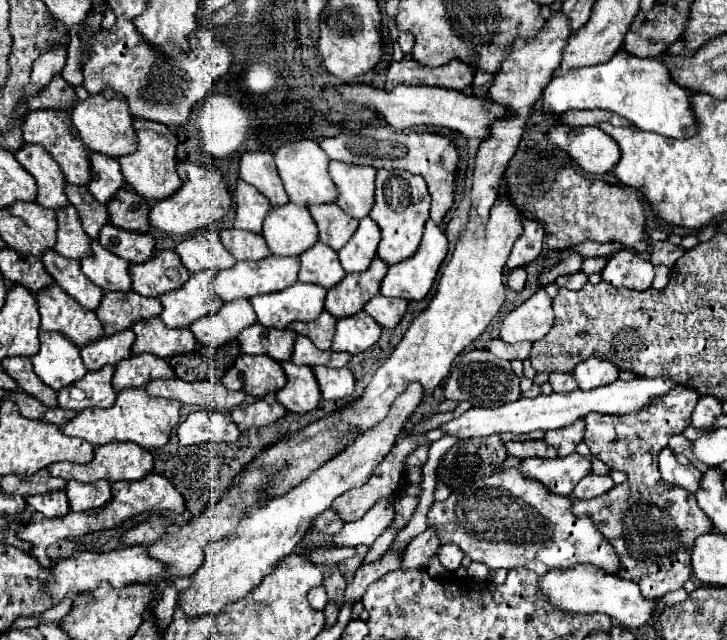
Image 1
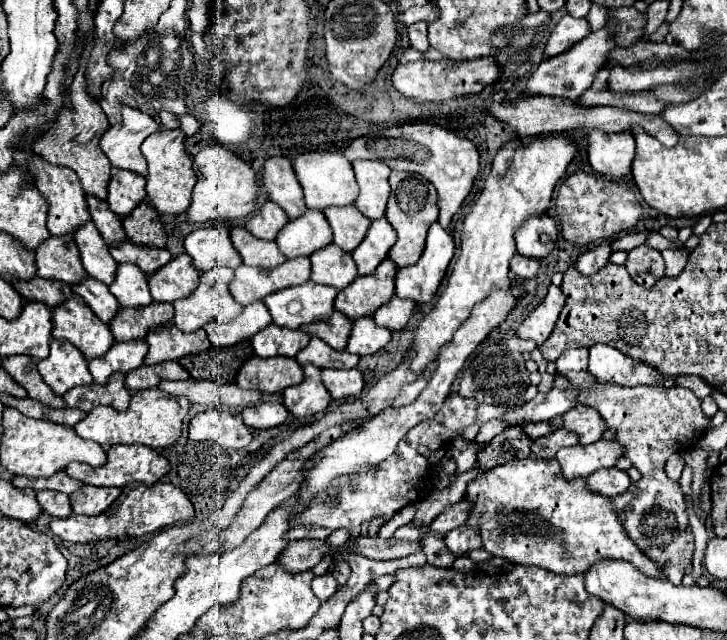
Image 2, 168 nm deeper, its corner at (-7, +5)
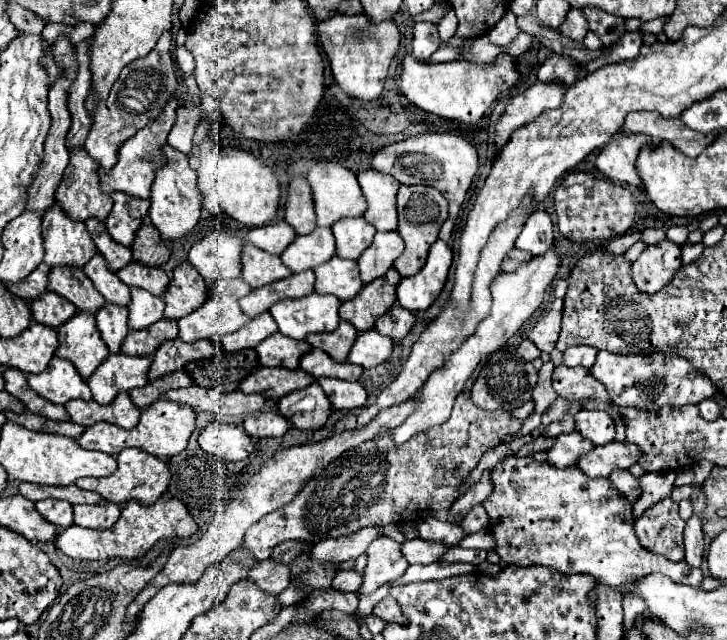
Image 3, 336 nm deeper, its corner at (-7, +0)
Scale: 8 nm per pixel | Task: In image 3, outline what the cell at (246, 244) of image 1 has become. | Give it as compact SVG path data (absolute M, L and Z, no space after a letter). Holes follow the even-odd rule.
M244 245L244 261L242 261L242 279L250 287L262 287L280 279L290 277L292 271L284 267L280 257L272 257L270 253L264 253L256 249L254 245Z

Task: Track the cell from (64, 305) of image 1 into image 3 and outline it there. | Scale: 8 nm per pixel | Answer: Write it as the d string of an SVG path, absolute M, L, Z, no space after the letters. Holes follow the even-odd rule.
M78 313L68 325L60 325L56 357L72 361L82 379L88 379L96 367L108 357L108 349L100 339L92 313Z

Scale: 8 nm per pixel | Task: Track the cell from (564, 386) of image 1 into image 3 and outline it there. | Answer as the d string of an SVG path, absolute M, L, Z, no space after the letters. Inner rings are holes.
M584 345L570 347L564 351L564 365L568 365L568 367L582 365L582 367L590 369L596 361L596 353L598 353L596 347L584 347Z

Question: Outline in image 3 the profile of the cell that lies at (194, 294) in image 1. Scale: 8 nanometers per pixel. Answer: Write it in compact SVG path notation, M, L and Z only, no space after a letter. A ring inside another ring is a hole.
M220 279L214 283L212 287L212 295L206 299L206 303L202 307L198 307L196 311L192 311L190 315L178 319L178 337L186 343L198 341L198 339L210 339L214 335L228 335L238 331L240 327L244 327L246 323L250 323L250 317L242 313L238 299L248 295L252 291L252 287L248 283L244 283L244 279Z

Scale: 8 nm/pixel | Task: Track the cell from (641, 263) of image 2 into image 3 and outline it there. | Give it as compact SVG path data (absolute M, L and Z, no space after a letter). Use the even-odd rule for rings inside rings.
M664 239L656 245L648 245L648 249L634 261L632 277L640 291L656 293L682 265L680 245Z

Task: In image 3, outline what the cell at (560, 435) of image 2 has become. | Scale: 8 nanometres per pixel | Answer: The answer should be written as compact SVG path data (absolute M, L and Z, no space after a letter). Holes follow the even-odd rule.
M578 431L566 433L566 435L556 437L554 447L548 451L548 463L550 463L550 465L556 465L556 467L560 467L560 469L576 467L578 459L580 459L582 455L586 455L590 449L594 449L592 441L580 437Z

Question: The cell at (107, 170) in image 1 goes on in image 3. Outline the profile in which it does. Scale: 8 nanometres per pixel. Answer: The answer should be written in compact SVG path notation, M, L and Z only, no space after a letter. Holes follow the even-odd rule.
M112 193L112 199L114 207L106 219L106 231L116 243L130 247L136 231L142 227L148 215L150 201L132 201L130 197L124 197L124 193Z

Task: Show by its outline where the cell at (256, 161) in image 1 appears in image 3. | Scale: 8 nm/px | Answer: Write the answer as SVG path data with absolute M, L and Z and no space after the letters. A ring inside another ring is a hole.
M296 177L290 183L284 219L294 227L298 235L308 235L316 229L312 189L304 177Z

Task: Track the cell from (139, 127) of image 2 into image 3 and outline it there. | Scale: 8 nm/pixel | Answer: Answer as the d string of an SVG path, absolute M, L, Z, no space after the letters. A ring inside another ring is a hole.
M171 99L156 119L150 121L146 127L138 129L136 135L130 137L120 147L118 163L112 167L110 175L102 177L100 189L102 189L104 195L112 195L114 191L120 191L120 193L126 193L126 195L136 197L136 199L148 199L150 197L150 187L152 187L154 175L164 165L164 159L166 159L162 155L162 145L167 144L168 133L170 133L172 125L175 124L177 107L177 101ZM152 129L156 129L156 133Z

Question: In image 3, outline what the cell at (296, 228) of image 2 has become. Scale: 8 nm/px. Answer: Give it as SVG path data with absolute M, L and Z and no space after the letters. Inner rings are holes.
M316 227L310 235L298 235L298 239L282 255L282 263L292 273L300 273L326 263L334 253L336 245L332 229Z

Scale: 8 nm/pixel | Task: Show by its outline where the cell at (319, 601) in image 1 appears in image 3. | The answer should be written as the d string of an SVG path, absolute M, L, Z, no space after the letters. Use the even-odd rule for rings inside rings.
M340 571L336 577L334 577L334 589L338 591L350 591L350 593L356 593L356 589L360 589L362 585L362 579L364 575L358 573L358 571Z

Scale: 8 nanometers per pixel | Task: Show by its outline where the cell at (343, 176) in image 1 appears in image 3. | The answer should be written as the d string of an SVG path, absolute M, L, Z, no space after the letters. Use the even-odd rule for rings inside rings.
M374 169L358 173L358 181L368 203L364 219L372 223L378 231L396 231L398 227L396 193L400 183L392 175Z

